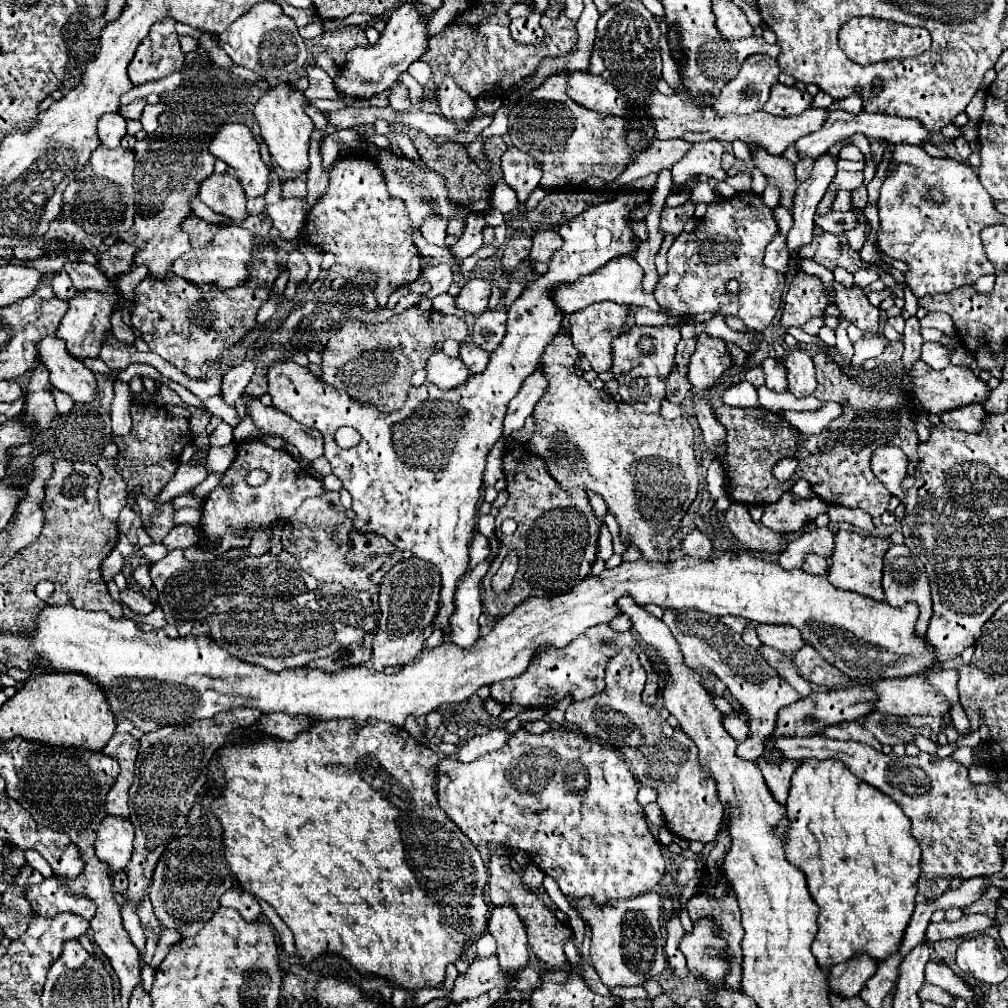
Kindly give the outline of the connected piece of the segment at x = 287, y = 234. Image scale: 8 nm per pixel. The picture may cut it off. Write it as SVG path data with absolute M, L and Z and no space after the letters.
M284 199L276 205L268 205L268 215L284 241L294 241L298 237L300 229L304 227L306 209L308 201L302 199Z

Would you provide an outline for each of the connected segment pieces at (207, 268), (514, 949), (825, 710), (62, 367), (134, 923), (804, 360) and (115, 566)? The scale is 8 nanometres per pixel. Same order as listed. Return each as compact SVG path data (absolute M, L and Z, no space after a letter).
M228 225L220 227L218 233L214 235L214 241L206 249L190 249L182 257L178 257L172 265L172 271L180 277L186 277L194 285L204 285L204 283L214 283L220 289L230 289L236 285L242 285L248 277L246 261L250 259L256 243L250 231L238 227L238 225Z
M498 905L492 909L490 935L498 943L496 957L504 971L516 973L528 965L528 941L522 919L518 917L514 905Z
M856 685L850 689L840 689L840 691L824 691L824 693L810 693L806 699L796 701L794 705L782 709L778 713L778 723L776 723L776 731L774 735L814 735L816 729L828 727L828 725L836 725L836 723L844 723L844 721L856 721L858 717L870 713L876 705L876 697L874 691L870 689L870 685Z
M56 335L44 337L38 343L40 361L50 371L50 383L62 393L68 393L76 403L92 403L98 397L94 373L66 353L66 345Z
M126 903L126 907L122 907L122 919L124 919L124 929L130 935L136 949L144 951L144 931L142 931L138 915L136 915L136 911L134 911L134 907L130 903Z
M796 347L784 355L782 363L788 373L790 393L794 393L796 397L810 397L816 389L816 373L810 351L804 347Z
M114 549L104 561L102 561L102 575L106 581L110 581L116 573L120 573L124 567L124 557Z

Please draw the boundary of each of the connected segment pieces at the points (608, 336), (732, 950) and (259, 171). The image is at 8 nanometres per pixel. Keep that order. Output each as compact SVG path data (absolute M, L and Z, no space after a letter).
M612 301L594 303L574 315L570 315L570 333L574 347L590 361L596 373L610 371L612 365L612 341L624 331L624 323L628 317L628 305L618 305Z
M706 885L702 889L702 893L694 895L688 903L688 915L692 919L692 923L700 921L700 919L712 919L714 927L718 929L718 935L728 943L726 949L726 959L730 965L730 973L726 975L726 985L740 989L740 981L742 981L742 949L740 949L740 941L744 937L744 929L740 925L740 909L738 909L738 901L734 897L734 889L730 889L730 885Z
M226 123L210 141L210 153L236 171L246 197L266 195L270 187L270 169L264 165L258 143L242 123Z

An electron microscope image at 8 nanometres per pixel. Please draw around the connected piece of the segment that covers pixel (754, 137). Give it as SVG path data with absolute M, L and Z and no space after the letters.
M654 93L654 97L650 97L650 101L646 101L646 117L650 117L654 121L654 131L658 133L658 139L662 139L662 141L684 139L690 143L698 143L698 141L716 139L716 141L730 141L732 143L738 139L746 145L762 145L762 149L766 149L768 153L782 155L800 137L818 131L822 127L822 121L826 121L828 113L826 113L826 109L810 107L800 117L774 117L764 111L758 111L754 115L718 117L710 107L700 109L692 101L682 101L678 95L668 97L662 93Z

